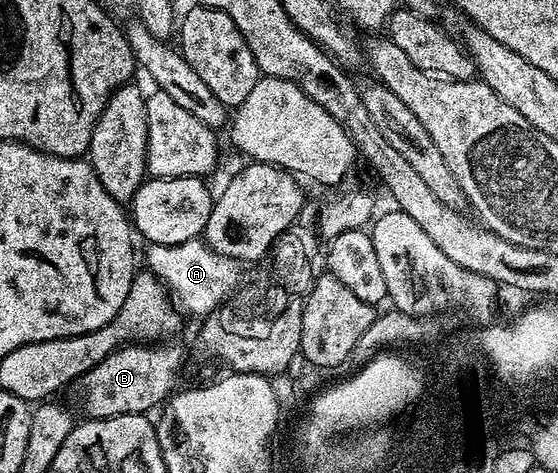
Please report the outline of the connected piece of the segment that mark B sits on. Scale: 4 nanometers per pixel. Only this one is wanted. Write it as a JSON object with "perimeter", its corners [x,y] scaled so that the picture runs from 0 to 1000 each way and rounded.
{"perimeter":[[[220,727],[210,740],[201,742],[172,778],[165,778],[143,801],[147,816],[147,867],[156,886],[199,884],[222,875],[271,873],[269,865],[289,860],[306,839],[314,822],[312,805],[326,782],[326,740],[319,732],[297,732],[305,727]]]}

